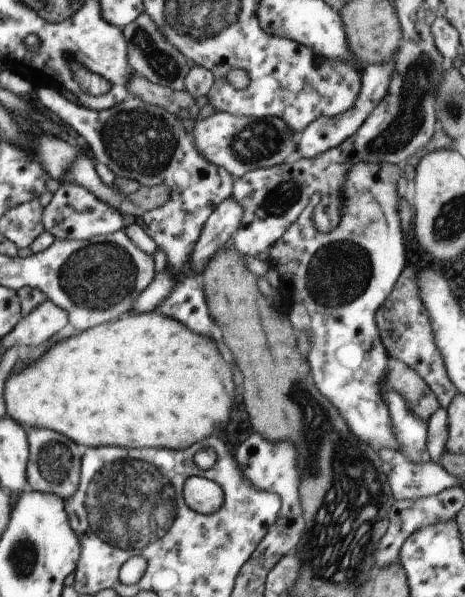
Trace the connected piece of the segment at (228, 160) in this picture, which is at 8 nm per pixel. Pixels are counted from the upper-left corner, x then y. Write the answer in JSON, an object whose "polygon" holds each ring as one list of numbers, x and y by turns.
{"polygon":[[214,112,205,119,196,119,192,142,196,150,213,165,228,170,234,179,254,169,273,167,294,158,300,151,298,136,279,117,243,117]]}

